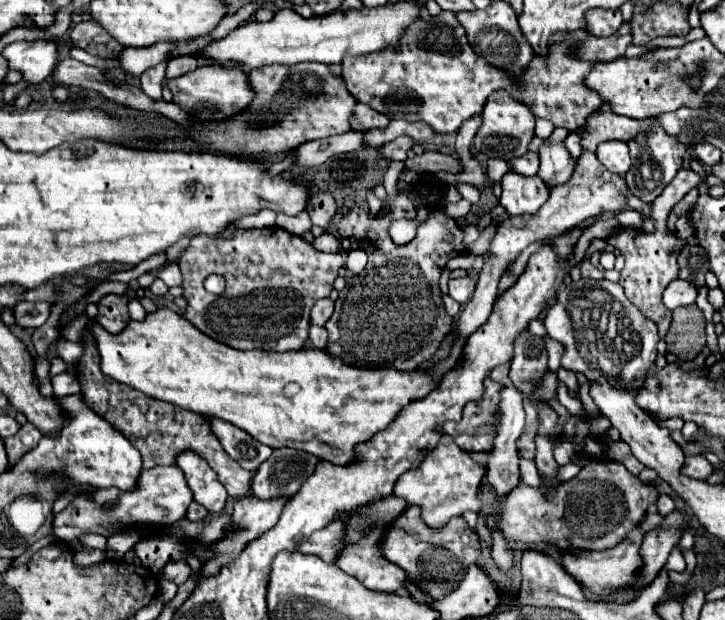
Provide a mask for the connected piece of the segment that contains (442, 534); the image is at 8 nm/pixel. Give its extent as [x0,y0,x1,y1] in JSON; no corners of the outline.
[382,505,480,599]

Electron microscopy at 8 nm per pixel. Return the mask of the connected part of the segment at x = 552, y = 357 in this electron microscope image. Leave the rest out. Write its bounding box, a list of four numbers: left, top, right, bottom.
[544,336,563,374]

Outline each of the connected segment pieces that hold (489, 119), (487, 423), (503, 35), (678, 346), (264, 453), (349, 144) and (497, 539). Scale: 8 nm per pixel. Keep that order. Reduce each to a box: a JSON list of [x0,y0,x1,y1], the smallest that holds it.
[[474,91,534,161],[438,377,504,453],[458,1,534,83],[666,305,706,361],[210,419,272,471],[294,131,364,167],[492,531,512,571]]

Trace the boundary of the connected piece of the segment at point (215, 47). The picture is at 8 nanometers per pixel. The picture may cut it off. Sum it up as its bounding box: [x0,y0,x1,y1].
[202,1,418,69]

